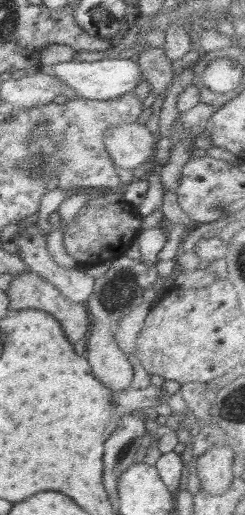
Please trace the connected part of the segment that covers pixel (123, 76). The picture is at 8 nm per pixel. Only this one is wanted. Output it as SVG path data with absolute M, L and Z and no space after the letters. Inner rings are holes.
M108 57L105 60L93 62L79 62L76 60L66 63L55 63L51 65L54 76L68 88L72 88L78 98L90 100L106 101L118 97L124 97L128 93L133 93L140 80L144 79L141 66L137 62L118 57Z

